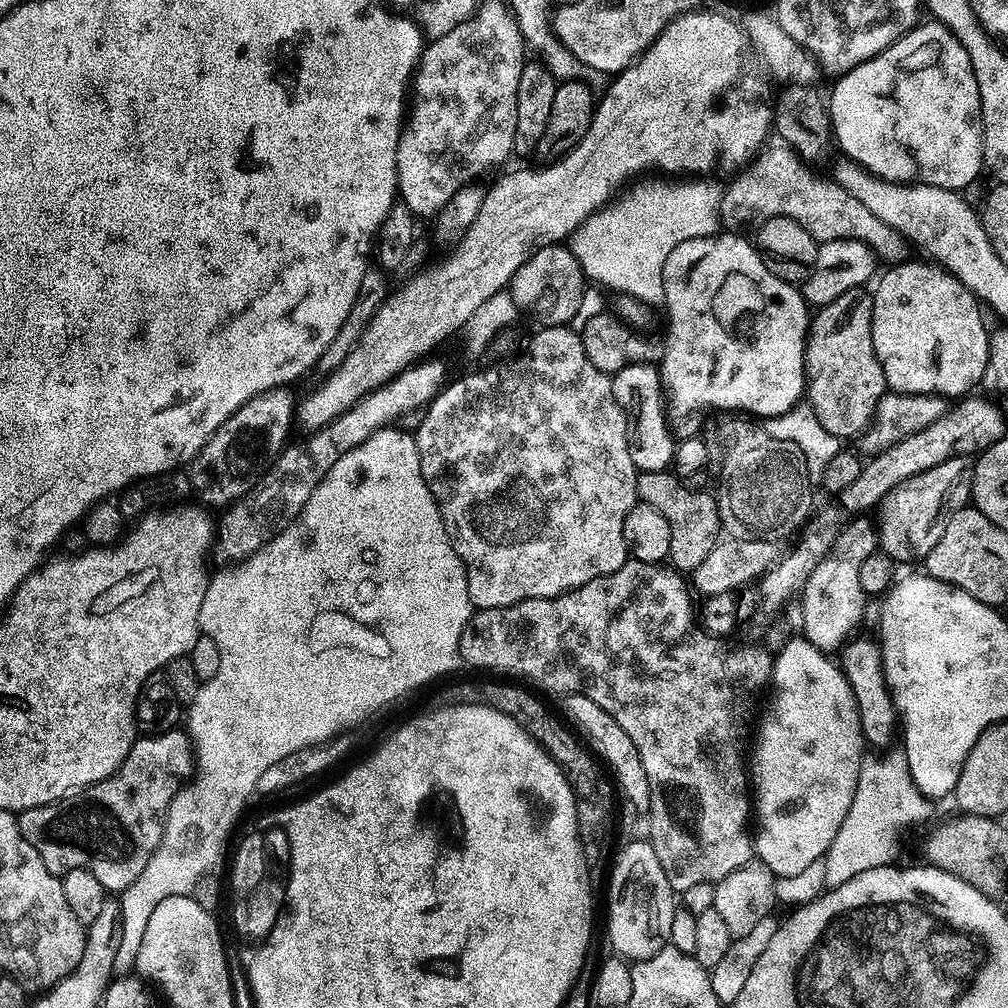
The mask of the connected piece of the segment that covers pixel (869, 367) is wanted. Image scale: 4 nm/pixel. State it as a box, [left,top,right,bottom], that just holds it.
[804,287,886,438]

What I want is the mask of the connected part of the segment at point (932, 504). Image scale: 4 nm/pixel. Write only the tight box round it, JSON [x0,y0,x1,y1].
[874,456,970,565]

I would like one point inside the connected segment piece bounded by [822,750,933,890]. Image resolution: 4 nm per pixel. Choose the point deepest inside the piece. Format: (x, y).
(887, 799)

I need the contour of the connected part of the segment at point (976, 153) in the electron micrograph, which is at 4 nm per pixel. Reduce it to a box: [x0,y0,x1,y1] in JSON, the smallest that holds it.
[826,22,985,190]

